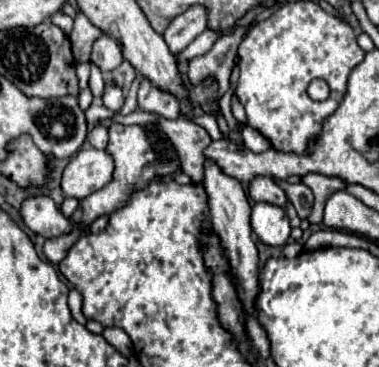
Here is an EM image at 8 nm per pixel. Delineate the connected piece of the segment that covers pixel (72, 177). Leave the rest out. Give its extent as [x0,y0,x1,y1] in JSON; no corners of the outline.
[62,149,114,199]

